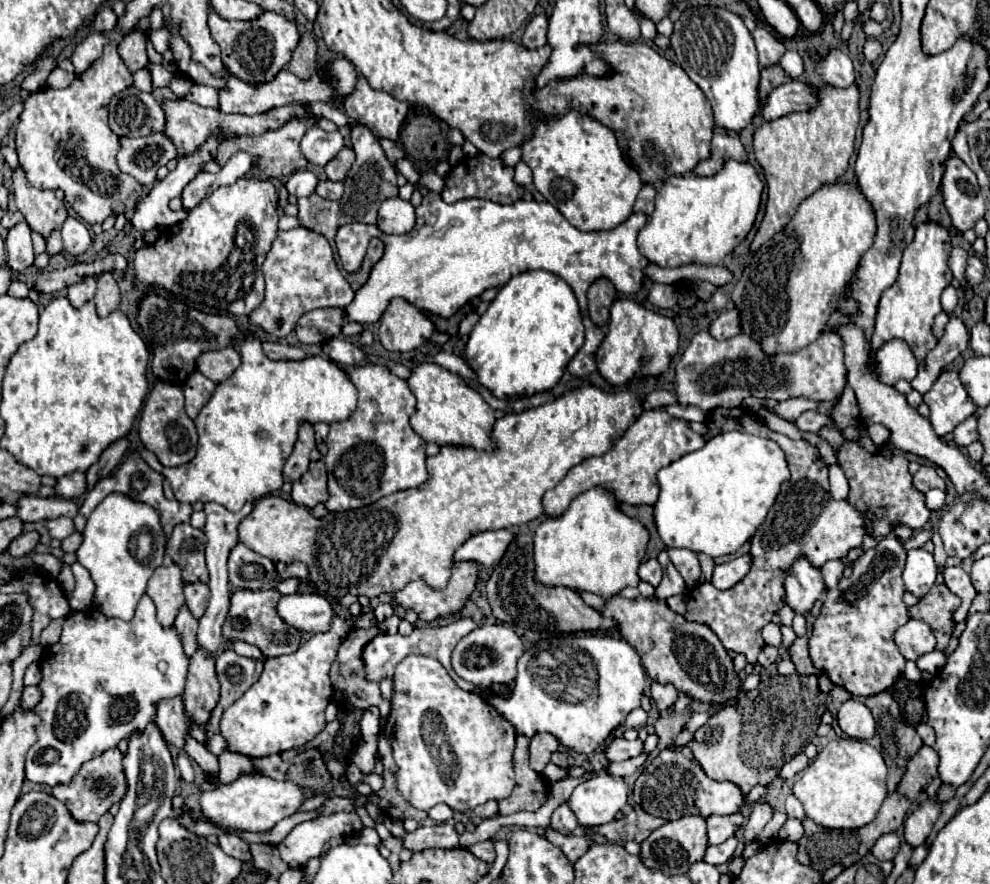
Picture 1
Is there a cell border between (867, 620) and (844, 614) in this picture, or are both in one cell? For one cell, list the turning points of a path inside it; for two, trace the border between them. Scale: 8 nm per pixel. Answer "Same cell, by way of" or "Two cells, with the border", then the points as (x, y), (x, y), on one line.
Same cell, by way of (856, 625)

